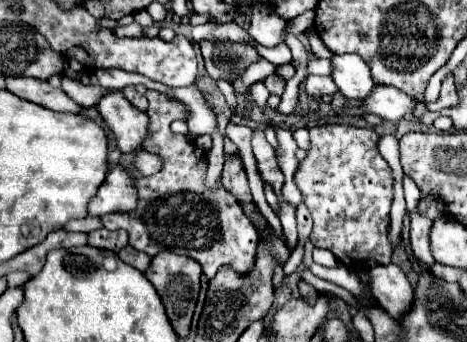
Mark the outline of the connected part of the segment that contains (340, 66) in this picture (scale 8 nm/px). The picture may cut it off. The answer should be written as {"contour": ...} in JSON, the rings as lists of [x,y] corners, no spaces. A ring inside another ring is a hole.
{"contour":[[[335,54],[331,58],[333,80],[347,100],[363,100],[377,86],[367,64],[357,54]]]}

